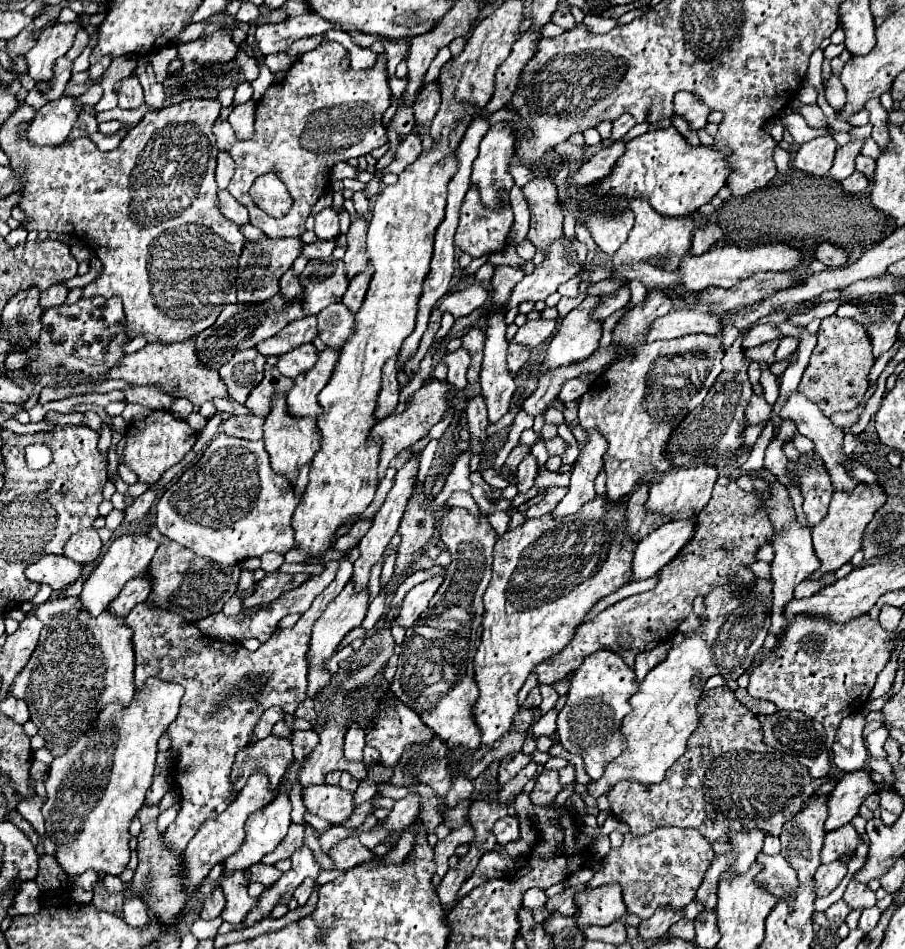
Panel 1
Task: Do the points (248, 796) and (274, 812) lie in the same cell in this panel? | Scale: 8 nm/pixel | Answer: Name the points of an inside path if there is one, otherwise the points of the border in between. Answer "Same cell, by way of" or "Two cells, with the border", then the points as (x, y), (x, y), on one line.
Two cells, with the border (224, 863), (227, 857), (234, 855), (243, 846), (246, 837), (244, 826), (247, 819), (253, 813), (269, 805), (276, 797), (277, 789)

